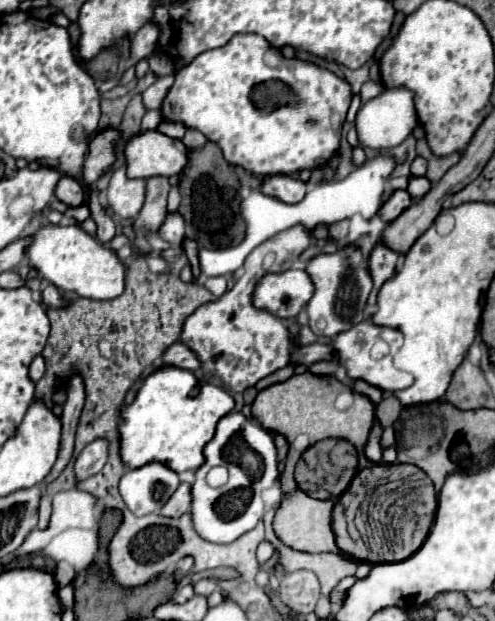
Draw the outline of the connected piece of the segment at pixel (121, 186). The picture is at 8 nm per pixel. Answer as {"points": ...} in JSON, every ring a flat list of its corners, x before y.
{"points":[[125,168,113,172,107,186,107,204,113,214,121,218,135,218,145,202,145,180,131,180,125,174]]}

